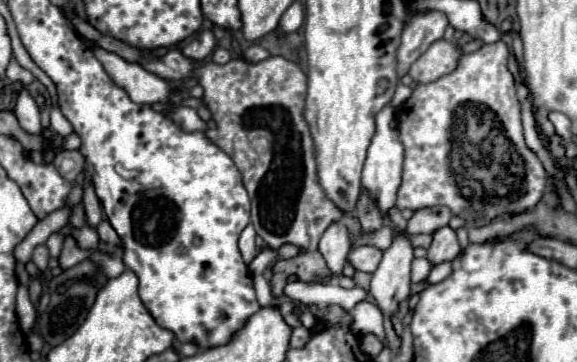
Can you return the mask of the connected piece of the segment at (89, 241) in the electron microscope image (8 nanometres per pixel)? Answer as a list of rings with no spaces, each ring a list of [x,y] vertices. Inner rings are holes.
[[[84,225],[84,229],[80,229],[80,231],[72,231],[72,235],[76,237],[76,241],[82,249],[96,249],[96,245],[98,245],[98,233],[94,229],[90,229],[88,225]]]

